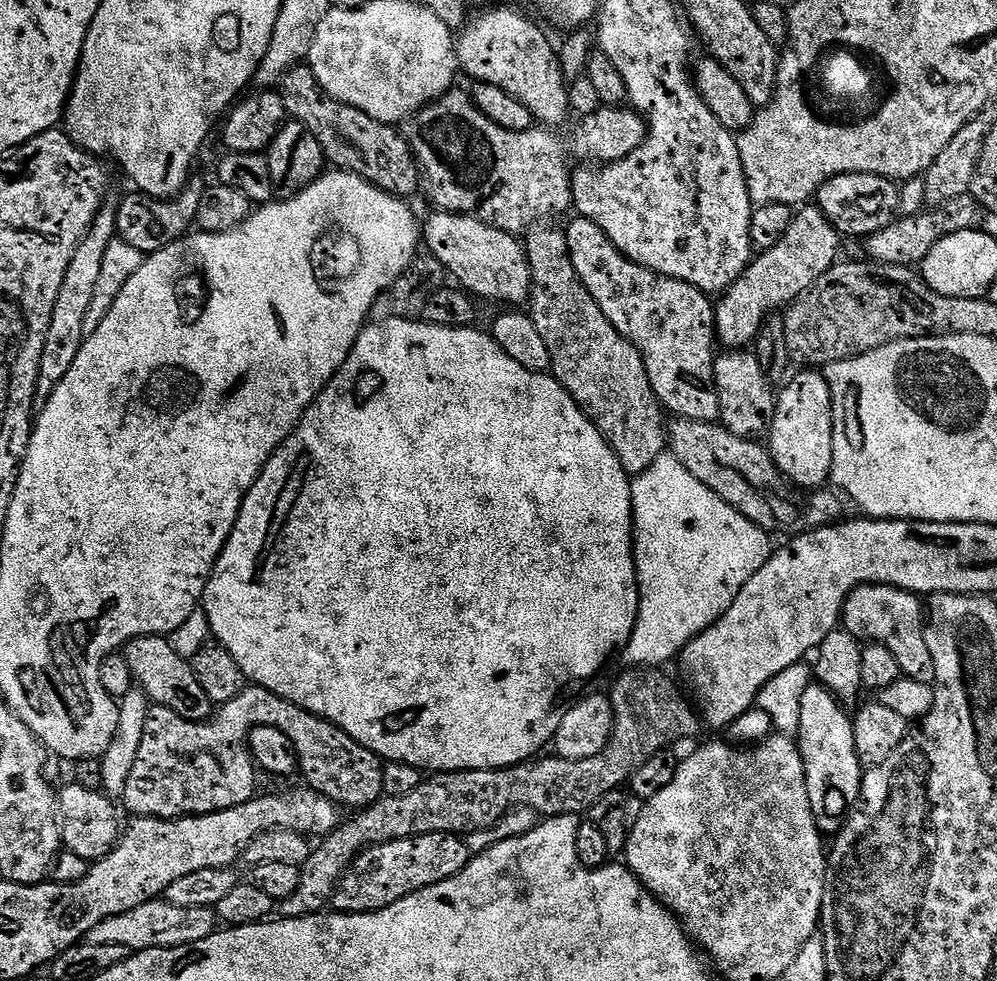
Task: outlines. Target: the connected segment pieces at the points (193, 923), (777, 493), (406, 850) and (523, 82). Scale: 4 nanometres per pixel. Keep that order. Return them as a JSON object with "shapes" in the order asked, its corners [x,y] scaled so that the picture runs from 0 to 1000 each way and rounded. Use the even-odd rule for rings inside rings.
{"shapes":[[[[157,915],[138,924],[128,931],[106,937],[88,950],[86,958],[92,963],[126,964],[130,970],[144,970],[146,967],[178,966],[205,959],[218,947],[219,935],[212,926],[177,925],[169,918]]],[[[678,426],[669,437],[668,453],[673,464],[678,465],[680,471],[684,471],[684,475],[688,475],[688,479],[692,479],[700,491],[704,491],[704,495],[716,499],[716,504],[720,504],[730,515],[740,519],[757,534],[767,533],[766,518],[774,522],[775,536],[789,544],[828,538],[848,525],[848,511],[838,501],[818,499],[813,503],[814,514],[806,510],[798,510],[794,514],[791,494],[782,484],[782,478],[774,470],[774,463],[769,456],[757,449],[740,446],[721,431]]],[[[452,848],[414,852],[390,860],[378,860],[368,865],[353,879],[337,908],[333,910],[332,925],[339,930],[382,930],[416,909],[439,899],[454,897],[469,882],[471,867],[466,857]]],[[[491,8],[474,15],[456,42],[460,72],[464,76],[466,73],[467,76],[474,77],[474,83],[494,86],[508,92],[508,96],[520,100],[524,108],[534,113],[535,123],[546,128],[558,128],[554,126],[564,125],[566,117],[570,114],[570,94],[566,91],[568,83],[565,75],[562,74],[559,50],[550,46],[545,31],[536,21],[529,20],[524,13],[513,12],[510,8]]]]}

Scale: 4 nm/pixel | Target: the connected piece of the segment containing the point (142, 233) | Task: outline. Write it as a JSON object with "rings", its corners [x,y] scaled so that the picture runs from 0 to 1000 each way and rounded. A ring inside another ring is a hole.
{"rings":[[[190,182],[186,193],[176,202],[157,202],[135,198],[119,205],[116,214],[116,240],[134,255],[151,259],[161,257],[166,251],[186,244],[197,228],[199,210],[203,206],[206,185]]]}

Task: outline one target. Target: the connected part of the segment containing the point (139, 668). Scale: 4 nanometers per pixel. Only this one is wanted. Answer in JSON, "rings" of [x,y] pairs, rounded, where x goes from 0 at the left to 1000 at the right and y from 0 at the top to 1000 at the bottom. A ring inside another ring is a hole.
{"rings":[[[139,648],[123,662],[122,673],[128,676],[128,685],[137,693],[139,704],[147,707],[153,719],[175,724],[184,734],[205,736],[215,726],[215,719],[207,703],[199,695],[192,676],[178,667],[172,651],[162,648]]]}

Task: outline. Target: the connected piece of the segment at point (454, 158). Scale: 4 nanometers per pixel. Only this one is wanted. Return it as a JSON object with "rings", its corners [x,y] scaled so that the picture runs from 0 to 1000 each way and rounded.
{"rings":[[[450,92],[441,99],[435,106],[429,107],[423,114],[418,114],[413,119],[411,125],[408,127],[407,142],[413,159],[417,163],[417,167],[421,170],[421,178],[423,180],[423,192],[431,203],[437,207],[436,211],[443,216],[456,216],[459,220],[473,220],[476,224],[481,224],[485,228],[495,230],[505,236],[512,236],[515,239],[529,238],[541,224],[546,224],[549,220],[562,220],[569,212],[575,211],[574,206],[574,180],[576,178],[576,171],[570,168],[570,151],[557,139],[557,134],[547,133],[545,129],[536,128],[527,135],[509,135],[504,133],[502,128],[495,124],[491,124],[489,120],[477,111],[476,105],[471,101],[470,95],[457,94],[458,92]]]}

